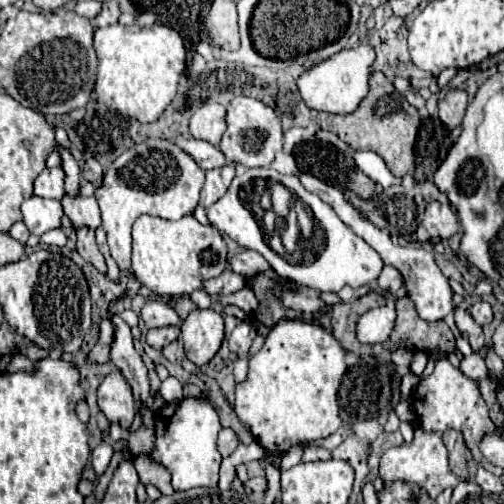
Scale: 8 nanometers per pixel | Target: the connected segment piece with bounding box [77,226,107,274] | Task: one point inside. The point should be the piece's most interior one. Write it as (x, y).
(86, 246)

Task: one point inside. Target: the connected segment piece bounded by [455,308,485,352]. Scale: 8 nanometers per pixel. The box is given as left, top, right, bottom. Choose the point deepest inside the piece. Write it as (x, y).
(466, 324)

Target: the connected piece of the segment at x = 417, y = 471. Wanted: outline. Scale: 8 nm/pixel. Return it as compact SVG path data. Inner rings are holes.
M421 428L415 430L415 438L411 444L401 444L401 446L395 446L395 448L389 448L383 458L381 458L381 464L379 464L379 476L385 484L391 484L395 480L401 480L401 482L411 482L411 484L417 484L421 490L427 490L427 494L435 500L443 488L439 484L439 478L443 474L449 472L449 466L447 466L447 448L443 446L443 440L439 434L435 432L425 432Z

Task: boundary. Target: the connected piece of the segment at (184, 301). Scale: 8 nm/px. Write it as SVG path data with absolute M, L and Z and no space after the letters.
M189 296L173 298L173 300L171 300L171 306L173 306L173 310L179 314L179 318L181 318L181 320L185 320L185 318L187 318L187 314L189 314L191 310L197 310L197 304L195 304Z

